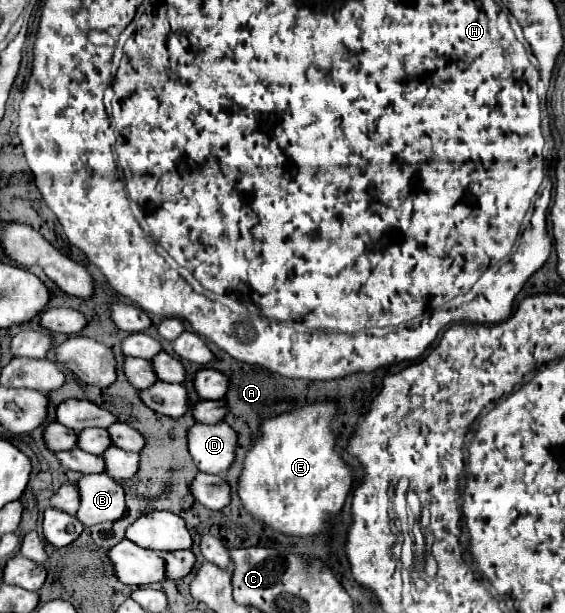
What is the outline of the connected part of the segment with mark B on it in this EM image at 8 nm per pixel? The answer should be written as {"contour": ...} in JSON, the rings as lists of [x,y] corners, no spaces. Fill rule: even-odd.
{"contour":[[[83,475],[77,481],[81,507],[77,519],[85,525],[97,525],[103,521],[117,521],[125,513],[125,491],[121,483],[109,479],[109,475]]]}

